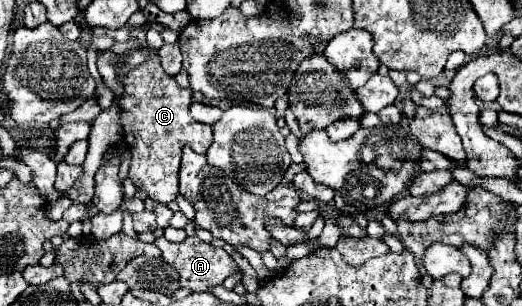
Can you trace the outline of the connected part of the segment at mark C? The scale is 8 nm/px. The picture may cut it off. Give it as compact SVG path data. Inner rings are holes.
M148 56L140 66L126 72L124 94L120 98L120 118L124 128L124 140L132 150L130 180L136 188L144 190L152 200L170 204L178 196L178 168L182 146L194 148L198 154L206 154L214 134L212 126L194 122L190 118L192 90L182 90L174 76L164 74L158 56Z

